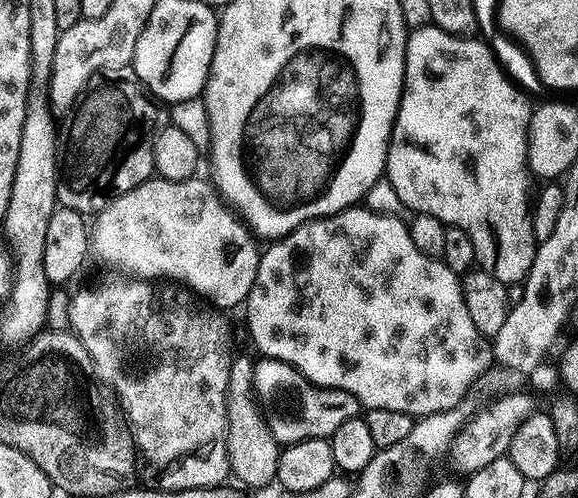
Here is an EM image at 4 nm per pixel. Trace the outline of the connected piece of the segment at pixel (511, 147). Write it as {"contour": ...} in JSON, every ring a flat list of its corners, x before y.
{"contour":[[432,23,409,29,405,39,405,82,401,88,401,102,397,108,397,118,393,124,393,134,389,137,389,150,385,160,384,176,395,187,399,199,414,214,426,213,435,215,445,226,458,225,467,235,471,235,471,243,475,243,476,262,486,271,495,271,495,275,506,287,524,282,529,273,531,263,537,254,538,239,533,234,533,214,531,212,531,193,529,197,529,120,534,106,529,105,526,90,522,89,498,63,493,50,484,40,477,41,476,36,457,37,454,33,443,31]]}

